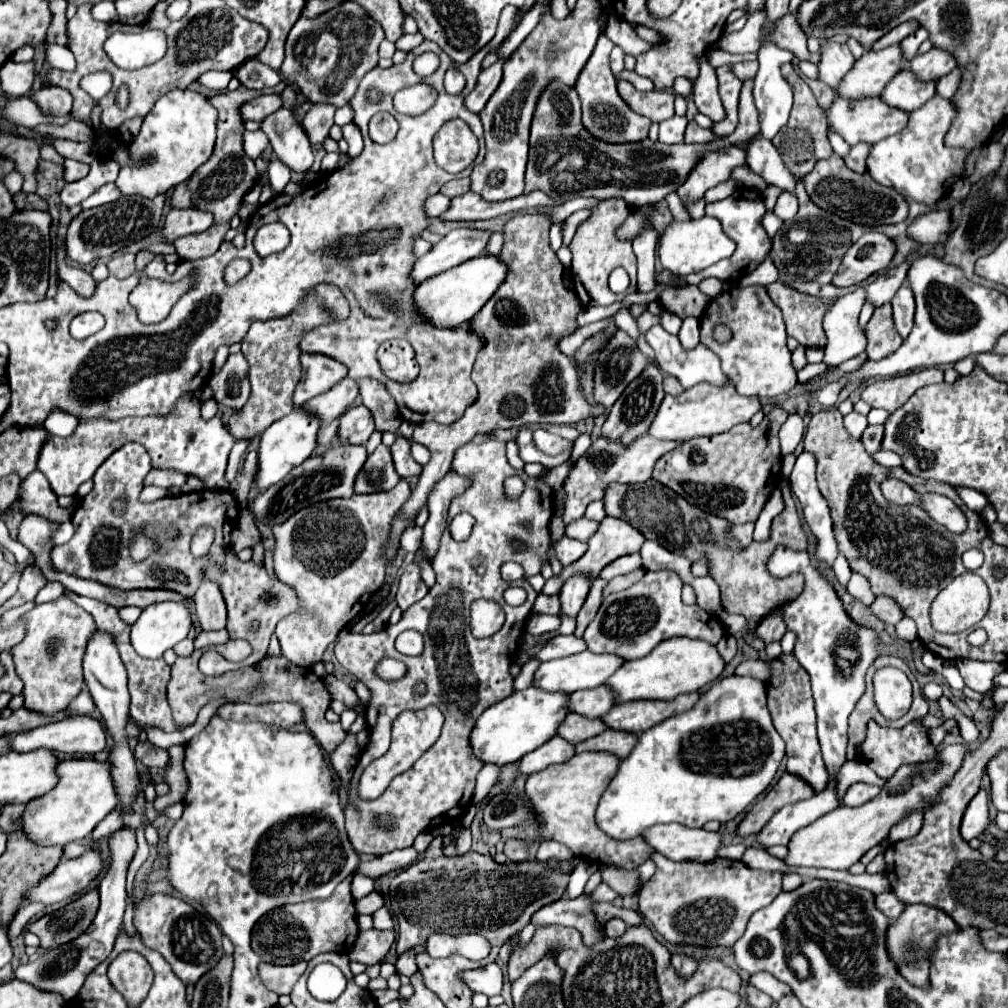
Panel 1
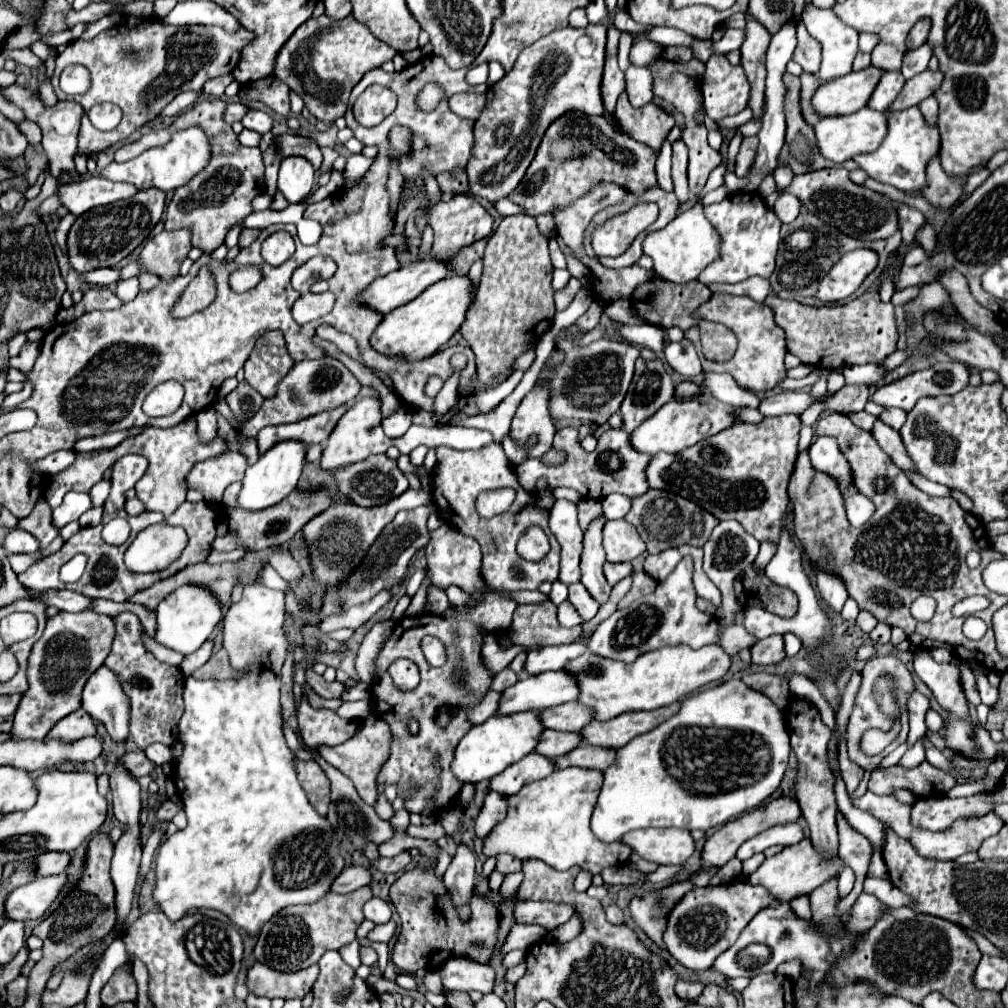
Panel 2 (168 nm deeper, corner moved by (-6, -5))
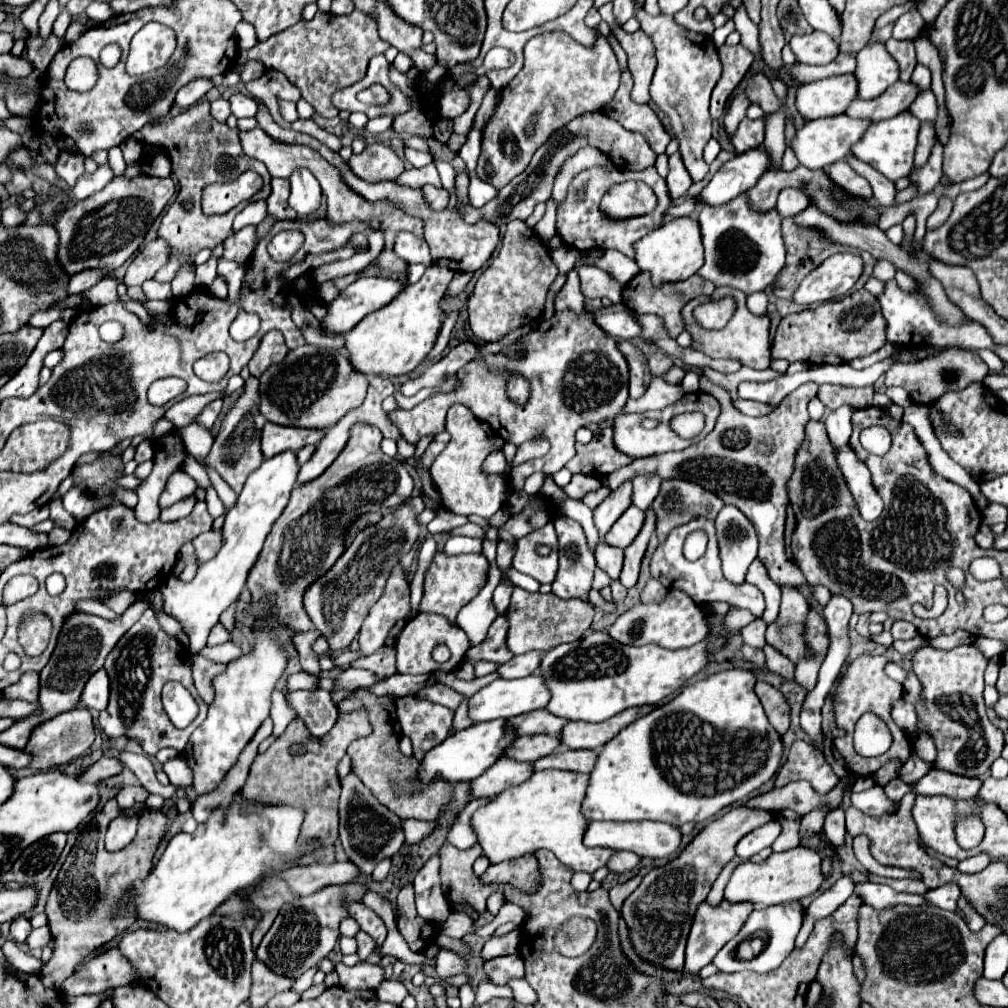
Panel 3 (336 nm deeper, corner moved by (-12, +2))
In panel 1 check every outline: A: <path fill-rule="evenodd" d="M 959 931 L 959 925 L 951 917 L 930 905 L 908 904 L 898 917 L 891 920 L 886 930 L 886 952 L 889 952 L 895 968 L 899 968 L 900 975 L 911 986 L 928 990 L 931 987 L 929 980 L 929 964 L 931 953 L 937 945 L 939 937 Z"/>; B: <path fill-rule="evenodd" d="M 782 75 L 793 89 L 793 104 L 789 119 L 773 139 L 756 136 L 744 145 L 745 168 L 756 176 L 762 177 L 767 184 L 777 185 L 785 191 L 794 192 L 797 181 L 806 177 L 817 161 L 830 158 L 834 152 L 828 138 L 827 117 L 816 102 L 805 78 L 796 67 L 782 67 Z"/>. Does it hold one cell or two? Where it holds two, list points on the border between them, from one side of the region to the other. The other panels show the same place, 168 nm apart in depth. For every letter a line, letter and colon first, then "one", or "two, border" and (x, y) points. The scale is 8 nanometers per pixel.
A: two, border (929, 961), (919, 958), (914, 963), (904, 963), (898, 967)
B: two, border (771, 140), (771, 143), (781, 156), (782, 163), (797, 180)

